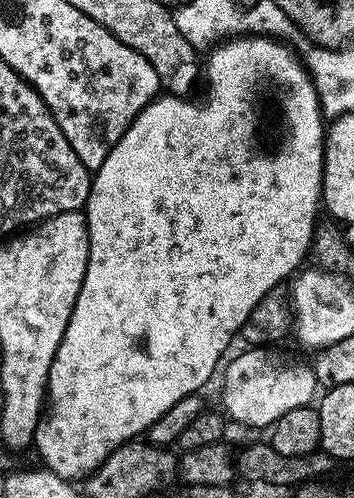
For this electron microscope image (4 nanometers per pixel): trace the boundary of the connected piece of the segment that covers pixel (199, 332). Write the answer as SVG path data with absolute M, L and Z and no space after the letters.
M246 34L218 43L210 51L214 52L210 54L209 61L205 64L205 76L209 79L209 85L205 88L205 97L202 100L189 101L184 100L186 97L181 94L158 95L157 99L152 100L131 122L131 126L123 134L123 138L119 138L119 142L111 150L111 154L107 154L103 166L99 166L92 173L89 186L89 201L85 203L83 209L85 221L87 222L87 230L89 231L89 261L87 262L87 270L83 278L83 286L79 290L79 298L75 302L73 313L67 322L67 330L63 334L63 338L59 342L59 350L51 362L49 386L47 389L47 411L42 415L40 422L37 423L37 435L35 437L35 449L37 448L42 462L45 463L42 465L48 471L55 473L59 478L70 482L84 481L85 477L94 472L116 448L122 448L125 444L144 437L152 424L158 422L160 416L170 411L180 399L199 393L197 391L212 378L213 371L217 368L217 363L219 363L219 368L219 365L222 363L221 355L228 350L229 343L233 340L233 335L236 337L240 333L241 327L245 325L247 318L251 314L251 310L255 310L255 306L259 306L262 298L270 295L276 289L273 288L276 284L283 283L285 279L288 281L306 263L306 261L304 262L305 256L307 260L313 247L314 235L319 227L317 211L320 213L323 208L321 183L323 182L323 170L325 169L325 133L327 131L327 124L326 121L321 121L321 116L323 117L321 98L317 95L317 87L313 84L308 68L305 67L302 57L298 53L296 56L288 47L292 48L288 43L282 42L280 39L268 34Z

